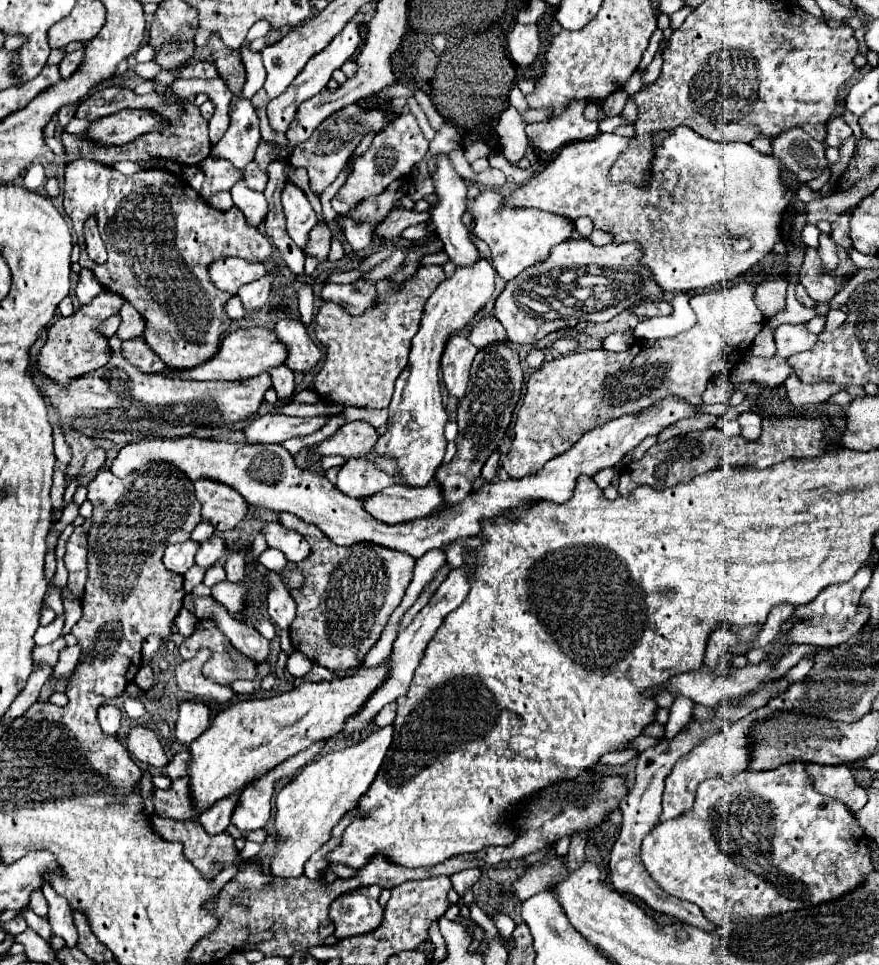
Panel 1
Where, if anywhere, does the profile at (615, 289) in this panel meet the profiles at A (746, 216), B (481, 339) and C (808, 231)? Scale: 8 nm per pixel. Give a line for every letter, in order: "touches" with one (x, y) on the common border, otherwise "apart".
A: touches (641, 260)
B: touches (502, 326)
C: apart

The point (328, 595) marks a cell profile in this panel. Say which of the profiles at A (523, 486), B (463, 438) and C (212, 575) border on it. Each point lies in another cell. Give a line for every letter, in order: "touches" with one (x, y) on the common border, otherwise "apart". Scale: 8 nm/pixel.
A: touches (350, 545)
B: apart
C: apart

